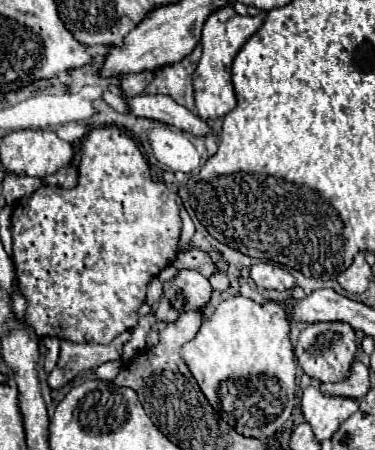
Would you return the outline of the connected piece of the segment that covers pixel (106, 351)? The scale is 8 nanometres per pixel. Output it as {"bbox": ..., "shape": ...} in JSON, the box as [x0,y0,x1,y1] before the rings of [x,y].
{"bbox":[48,331,130,389],"shape":[[[130,331],[120,333],[112,343],[98,345],[98,343],[74,343],[74,341],[60,341],[60,359],[58,365],[48,375],[48,385],[52,389],[68,385],[80,371],[96,369],[106,361],[116,361],[122,357],[122,345],[130,339]]]}

